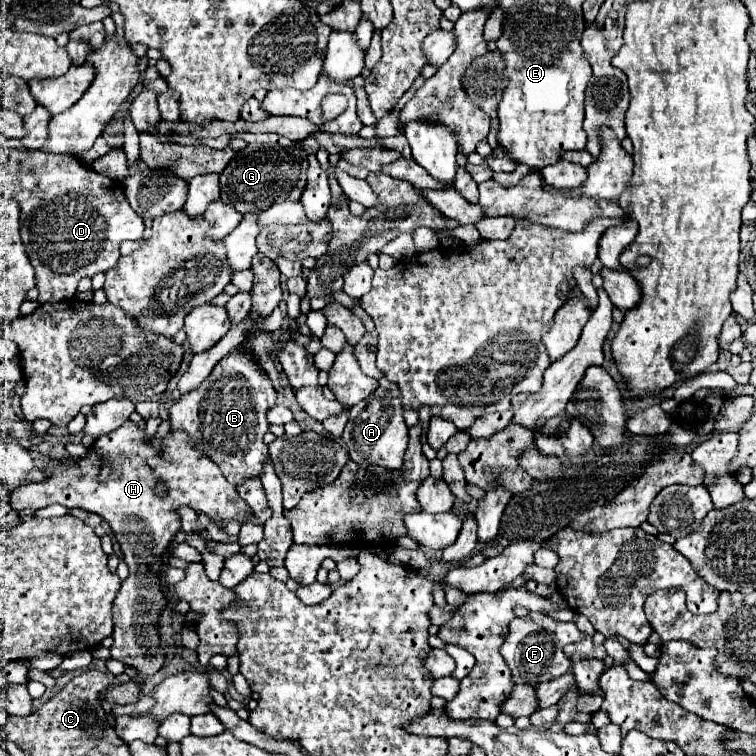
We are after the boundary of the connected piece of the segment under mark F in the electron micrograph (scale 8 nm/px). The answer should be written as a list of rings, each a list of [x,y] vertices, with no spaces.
[[[530,613],[528,619],[514,619],[510,625],[510,635],[500,647],[500,655],[508,663],[512,671],[512,679],[516,685],[520,683],[532,683],[532,687],[538,687],[544,681],[556,679],[564,675],[572,661],[564,655],[562,647],[566,643],[574,643],[580,639],[580,631],[574,623],[560,623],[550,619],[544,613]]]

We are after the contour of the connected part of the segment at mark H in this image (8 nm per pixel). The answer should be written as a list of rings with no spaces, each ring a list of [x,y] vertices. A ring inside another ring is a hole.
[[[126,421],[122,427],[112,431],[112,435],[102,435],[100,439],[96,439],[94,445],[88,449],[86,457],[68,457],[68,463],[58,463],[54,467],[52,475],[46,477],[44,481],[30,483],[30,485],[24,485],[24,487],[12,491],[12,509],[16,509],[16,511],[22,511],[22,509],[38,511],[38,509],[44,509],[54,503],[64,505],[68,509],[78,507],[78,509],[100,515],[104,521],[110,523],[120,547],[122,547],[122,559],[128,563],[130,575],[128,575],[128,579],[122,581],[120,591],[114,599],[114,609],[112,609],[114,611],[114,635],[112,635],[114,645],[112,645],[110,653],[124,665],[134,667],[138,671],[138,675],[132,677],[128,683],[110,687],[104,693],[104,699],[110,703],[118,703],[118,705],[136,703],[140,699],[140,683],[144,683],[148,677],[152,677],[156,671],[160,671],[166,661],[166,651],[160,645],[160,631],[158,631],[160,613],[166,607],[166,597],[164,597],[162,585],[160,585],[160,573],[162,573],[162,557],[168,551],[174,535],[182,527],[178,509],[182,505],[186,505],[186,507],[194,509],[196,513],[210,517],[212,523],[216,523],[218,527],[222,527],[224,523],[230,523],[230,521],[246,523],[246,519],[248,519],[248,515],[252,515],[252,511],[250,511],[248,503],[244,503],[240,499],[240,495],[236,493],[236,487],[226,481],[220,467],[212,459],[208,459],[208,455],[204,455],[202,451],[196,451],[196,447],[192,447],[192,439],[188,437],[186,431],[170,431],[166,437],[156,439],[156,435],[146,437],[146,431],[138,429],[138,425],[134,421]],[[160,483],[164,483],[164,487],[168,489],[164,499],[160,499],[154,493],[154,489]]]

